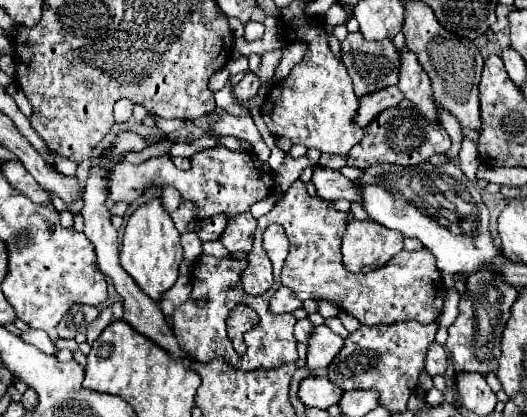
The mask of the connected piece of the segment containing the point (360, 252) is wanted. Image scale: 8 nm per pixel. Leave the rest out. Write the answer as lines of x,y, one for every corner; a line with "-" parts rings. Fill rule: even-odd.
353,219
347,223
341,239
343,265
351,273
369,273
381,269
403,249
401,239
401,233
381,227
371,219

